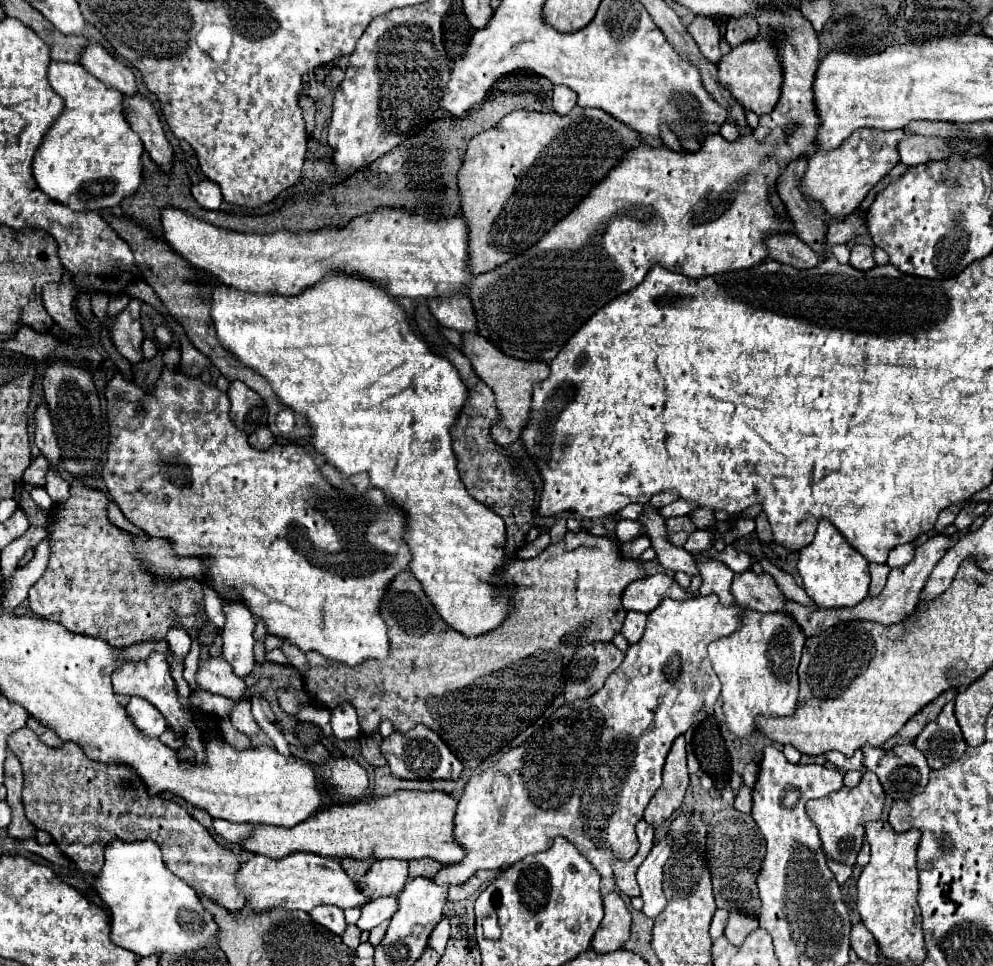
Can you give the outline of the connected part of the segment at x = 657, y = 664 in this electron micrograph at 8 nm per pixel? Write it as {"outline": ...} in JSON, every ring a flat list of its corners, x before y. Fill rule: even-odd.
{"outline":[[716,594,694,596,694,598,682,600,682,602,680,600,672,600,672,598,662,600,662,604,652,614,648,614,648,624,646,624,646,632,644,632,642,640,628,648,628,652,624,656,624,662,608,676,608,680,606,680,602,690,598,690,594,696,590,696,588,702,578,704,580,706,578,710,568,710,568,714,566,712,562,712,562,714,556,712,552,716,552,720,548,720,542,728,538,728,538,732,534,732,534,736,530,736,526,742,522,742,520,746,516,746,510,752,506,752,494,766,490,766,482,774,476,774,476,776,468,778,468,782,464,786,464,794,458,800,458,808,456,808,456,816,454,816,454,832,452,832,454,834,454,842,460,848,464,848,464,858,460,862,444,866,432,880,436,884,464,884,478,870,504,870,504,868,512,866,514,862,522,860,524,856,548,850,552,846,554,838,558,838,558,836,570,840,594,864,594,868,600,872,602,878,614,878,612,862,614,860,628,862,638,852,638,838,634,834,634,826,636,826,638,820,642,820,642,814,644,814,650,798,656,794,656,790,662,784,662,768,664,768,664,760,666,760,666,754,670,752,672,742,690,728,692,718,694,718,696,712,700,712,702,708,712,706,720,696,720,680,718,680,716,672,712,670,712,664,708,660,708,650,706,648,708,648,710,642,714,642,714,640,718,640,722,636,728,636,730,632,736,632,742,626,742,614,744,614,742,608,738,608,736,604,724,608,718,602]]}

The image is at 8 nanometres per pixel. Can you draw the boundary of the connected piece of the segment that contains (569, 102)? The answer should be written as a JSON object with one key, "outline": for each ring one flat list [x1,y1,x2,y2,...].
{"outline":[[554,86,552,104,554,104,554,112,558,112,558,114,568,114,568,112,576,106,574,90,570,90,570,88,566,88,566,86]]}

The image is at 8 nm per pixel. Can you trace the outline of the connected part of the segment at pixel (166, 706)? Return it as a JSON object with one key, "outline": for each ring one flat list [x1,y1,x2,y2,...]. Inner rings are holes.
{"outline":[[152,652,146,660,140,660,140,662,118,662,118,668,112,672,112,688,116,694,128,694,128,696,142,696,144,700,148,700,150,704,154,704,170,722,170,726,176,730,176,732,184,732,188,720,194,722,194,712,192,712,192,704,188,702,188,708,190,712,186,712,180,702,178,702,178,696,176,696,176,686,174,686,174,680,170,676,170,670,168,670,168,662,166,662,166,656,160,654,160,652]]}

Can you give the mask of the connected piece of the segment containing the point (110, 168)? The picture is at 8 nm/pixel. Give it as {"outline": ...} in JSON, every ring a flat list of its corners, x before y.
{"outline":[[50,62,48,66,50,86,64,98,64,110,44,134,40,148,34,154,32,174,38,188,50,198,66,204,76,212,90,212,102,208,114,208,122,198,134,194,142,182,142,152,144,146,136,132,132,132,122,112,122,96,118,90,106,86,102,80,88,74,80,64]]}

